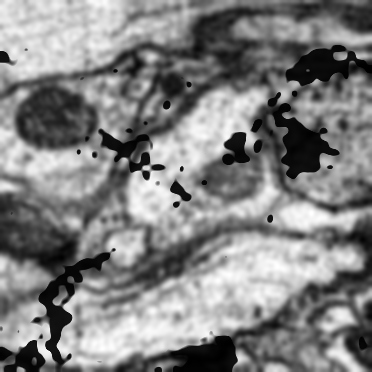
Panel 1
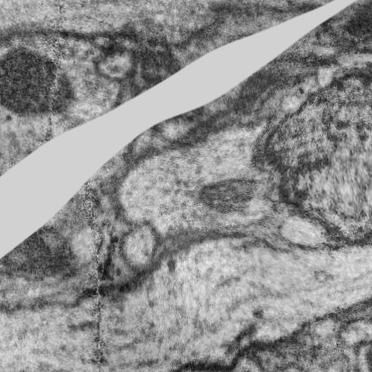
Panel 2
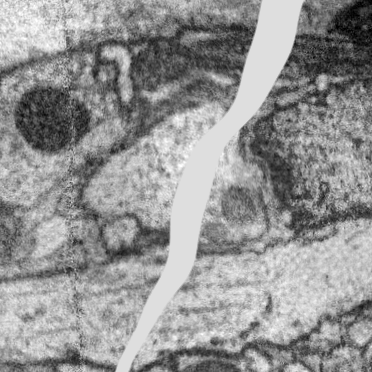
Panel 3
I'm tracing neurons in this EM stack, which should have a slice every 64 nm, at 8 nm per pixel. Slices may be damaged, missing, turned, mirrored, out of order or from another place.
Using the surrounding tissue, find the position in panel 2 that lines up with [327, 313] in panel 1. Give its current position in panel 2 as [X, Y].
[341, 323]

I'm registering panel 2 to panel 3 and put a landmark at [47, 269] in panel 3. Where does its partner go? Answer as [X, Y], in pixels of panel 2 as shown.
[69, 288]

